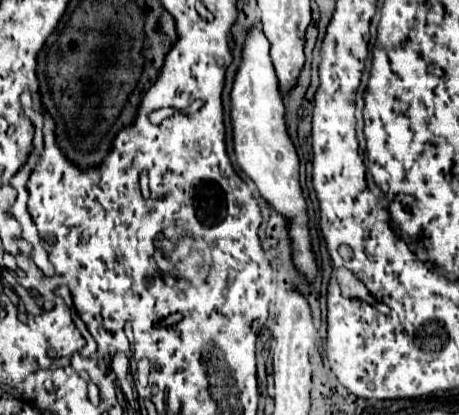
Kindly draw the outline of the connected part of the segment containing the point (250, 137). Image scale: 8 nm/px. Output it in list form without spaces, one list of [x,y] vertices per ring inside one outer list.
[[[252,25],[246,31],[242,61],[236,69],[232,91],[230,91],[230,119],[232,119],[232,143],[234,155],[240,169],[256,183],[260,195],[272,203],[282,215],[290,219],[290,235],[294,247],[294,263],[296,267],[312,281],[316,277],[316,261],[310,251],[310,233],[308,233],[308,215],[306,201],[298,183],[300,161],[286,133],[284,121],[284,105],[280,97],[280,87],[276,79],[276,71],[272,67],[268,55],[268,39],[258,25]]]

